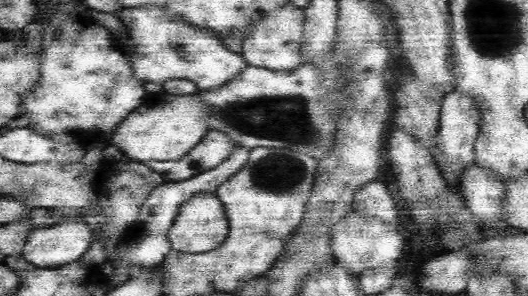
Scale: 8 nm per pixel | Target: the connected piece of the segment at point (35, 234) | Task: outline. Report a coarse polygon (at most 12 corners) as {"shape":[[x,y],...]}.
{"shape":[[87,224],[33,230],[23,258],[41,268],[79,260],[91,248]]}

